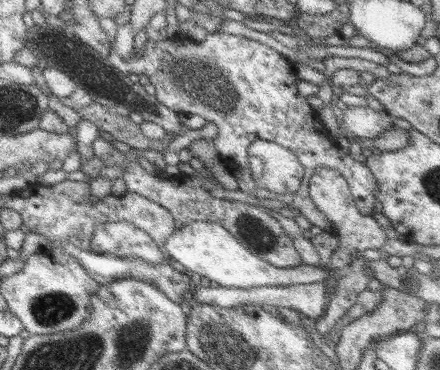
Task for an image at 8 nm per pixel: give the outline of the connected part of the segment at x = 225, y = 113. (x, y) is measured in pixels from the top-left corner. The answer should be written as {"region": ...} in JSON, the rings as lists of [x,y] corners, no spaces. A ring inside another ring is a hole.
{"region":[[[217,31],[207,34],[201,42],[183,35],[175,37],[175,40],[149,39],[141,56],[138,55],[135,52],[131,58],[124,60],[112,48],[107,62],[112,69],[123,75],[147,75],[157,93],[154,97],[167,109],[177,114],[198,115],[207,125],[215,125],[217,136],[211,138],[211,141],[221,160],[235,163],[233,175],[237,177],[239,191],[245,195],[260,200],[282,200],[289,206],[292,205],[293,197],[297,199],[299,195],[299,213],[313,226],[332,234],[331,222],[315,207],[307,193],[311,175],[314,175],[317,167],[323,167],[343,175],[361,213],[369,215],[374,212],[378,189],[375,177],[365,164],[355,161],[350,155],[339,153],[339,147],[322,124],[319,113],[297,91],[299,77],[296,66],[277,50],[261,41]],[[258,140],[277,143],[299,159],[305,172],[299,193],[271,193],[255,184],[248,167],[248,148]]]}

